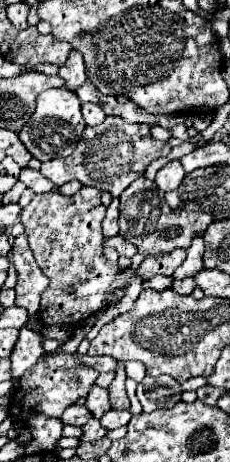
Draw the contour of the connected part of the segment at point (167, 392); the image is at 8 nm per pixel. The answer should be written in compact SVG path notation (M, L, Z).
M161 375L161 377L145 377L139 385L137 385L137 397L141 401L141 407L145 413L151 413L155 409L169 409L175 403L181 401L181 385L169 377L169 375Z

